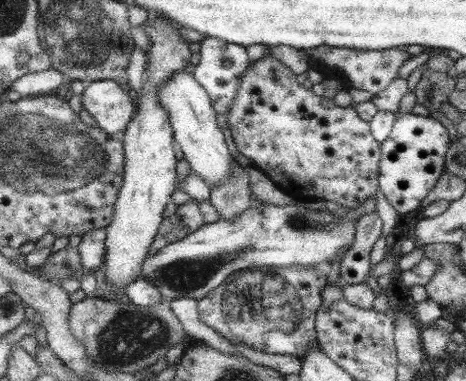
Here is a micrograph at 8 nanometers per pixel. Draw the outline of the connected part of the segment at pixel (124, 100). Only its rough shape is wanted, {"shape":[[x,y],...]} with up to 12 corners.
{"shape":[[113,79],[91,83],[82,104],[110,135],[138,109]]}

